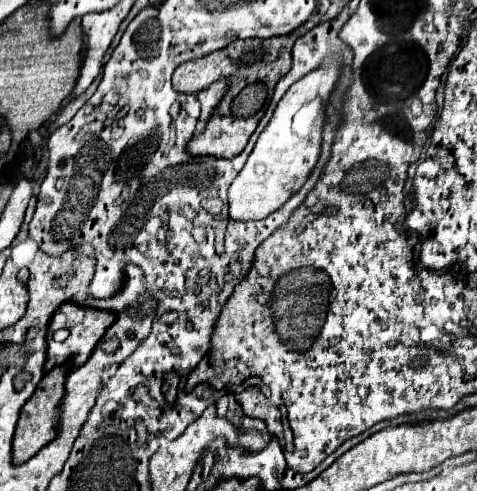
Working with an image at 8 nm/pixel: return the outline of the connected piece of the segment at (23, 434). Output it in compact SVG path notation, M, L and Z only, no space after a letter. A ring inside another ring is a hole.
M55 366L53 370L49 370L43 380L39 382L39 386L35 388L33 396L23 404L21 412L19 412L19 422L15 428L15 436L13 436L13 450L11 450L11 460L15 466L25 464L31 456L35 456L51 438L55 438L55 424L57 424L57 402L63 396L63 382L67 378L67 370L63 370L63 366Z

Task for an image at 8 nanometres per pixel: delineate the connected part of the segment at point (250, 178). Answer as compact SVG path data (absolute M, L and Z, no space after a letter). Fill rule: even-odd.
M331 58L321 70L313 70L295 82L285 96L279 100L273 118L267 128L259 134L259 140L249 154L243 170L237 174L229 186L229 218L237 222L261 220L275 212L295 190L299 190L305 178L311 174L319 148L321 148L321 126L323 126L323 106L339 76L339 62Z

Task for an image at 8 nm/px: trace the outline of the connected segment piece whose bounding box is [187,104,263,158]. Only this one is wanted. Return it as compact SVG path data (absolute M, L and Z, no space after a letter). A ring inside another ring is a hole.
M223 104L223 114L211 114L205 130L201 134L193 134L187 144L187 152L191 156L233 158L245 148L249 136L255 132L257 122L263 116L263 110L247 120L235 120L229 106L231 104Z

